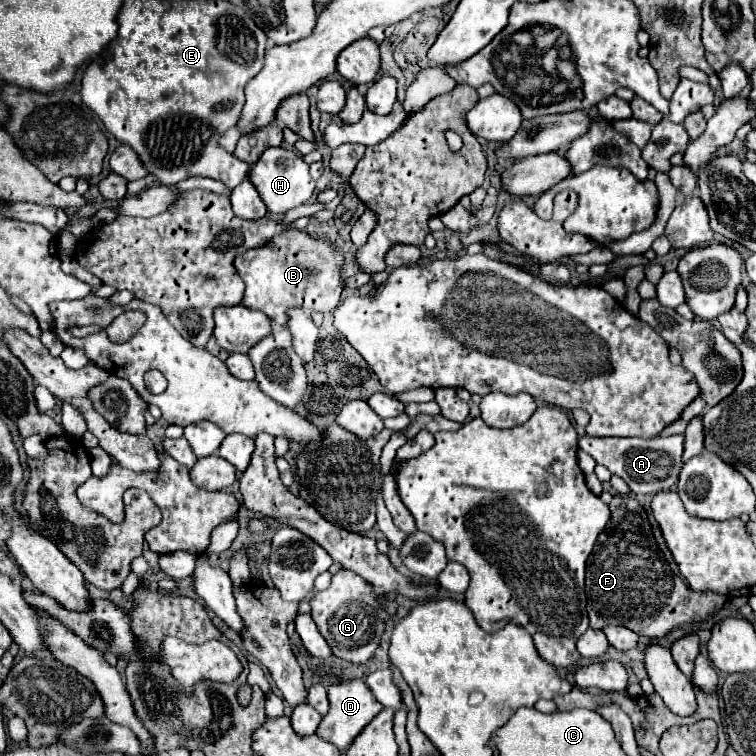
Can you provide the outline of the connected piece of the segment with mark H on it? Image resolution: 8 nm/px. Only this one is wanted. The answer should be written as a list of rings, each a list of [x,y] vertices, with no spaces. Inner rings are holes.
[[[268,148],[262,154],[262,158],[250,168],[248,178],[254,182],[256,190],[260,192],[260,198],[264,200],[268,212],[276,216],[282,216],[290,208],[306,204],[314,194],[314,180],[308,172],[308,164],[296,152],[286,148]]]

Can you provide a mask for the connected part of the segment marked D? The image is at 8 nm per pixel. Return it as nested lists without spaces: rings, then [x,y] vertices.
[[[350,680],[350,682],[344,682],[344,684],[330,686],[328,688],[328,700],[330,700],[330,710],[322,718],[322,722],[318,724],[316,734],[320,738],[332,742],[340,752],[344,752],[344,748],[354,742],[358,732],[362,732],[362,728],[382,710],[382,704],[378,704],[378,700],[374,700],[374,696],[366,688],[364,680]]]

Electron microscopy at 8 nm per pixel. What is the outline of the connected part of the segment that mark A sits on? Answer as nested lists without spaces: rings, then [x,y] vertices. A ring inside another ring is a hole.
[[[674,434],[668,438],[592,438],[582,436],[578,440],[580,448],[588,452],[598,464],[606,466],[614,476],[620,476],[630,492],[634,494],[656,494],[662,490],[670,490],[680,476],[684,466],[682,452],[684,452],[684,434]]]

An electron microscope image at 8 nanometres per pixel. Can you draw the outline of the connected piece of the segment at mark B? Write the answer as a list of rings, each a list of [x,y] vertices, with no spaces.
[[[286,230],[278,236],[274,236],[264,246],[248,250],[248,252],[236,256],[236,260],[234,260],[234,266],[246,284],[242,304],[246,308],[264,312],[272,322],[276,322],[280,326],[286,324],[290,308],[306,308],[306,310],[322,312],[322,314],[332,312],[340,304],[340,296],[344,290],[342,264],[344,264],[344,256],[328,242],[326,236],[314,236],[304,230]]]

